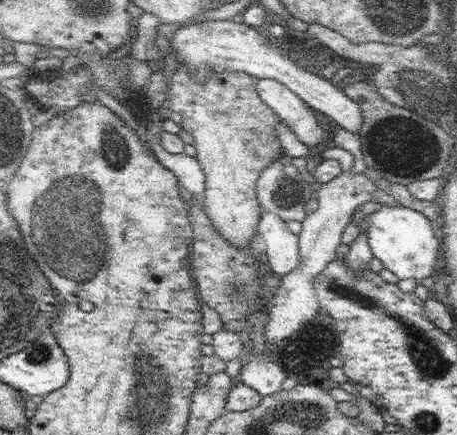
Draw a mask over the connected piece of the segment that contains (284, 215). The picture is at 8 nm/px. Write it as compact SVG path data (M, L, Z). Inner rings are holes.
M284 155L261 171L256 181L257 199L262 209L275 215L278 220L302 222L307 216L305 203L315 196L315 187L303 179L303 176L291 164L291 160Z

